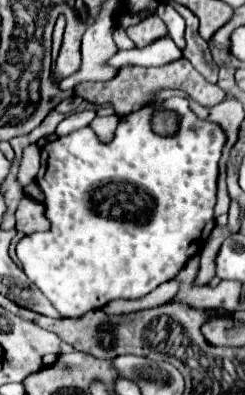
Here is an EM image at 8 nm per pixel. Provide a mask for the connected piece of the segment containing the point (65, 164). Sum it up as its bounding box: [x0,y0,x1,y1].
[16,98,226,318]

